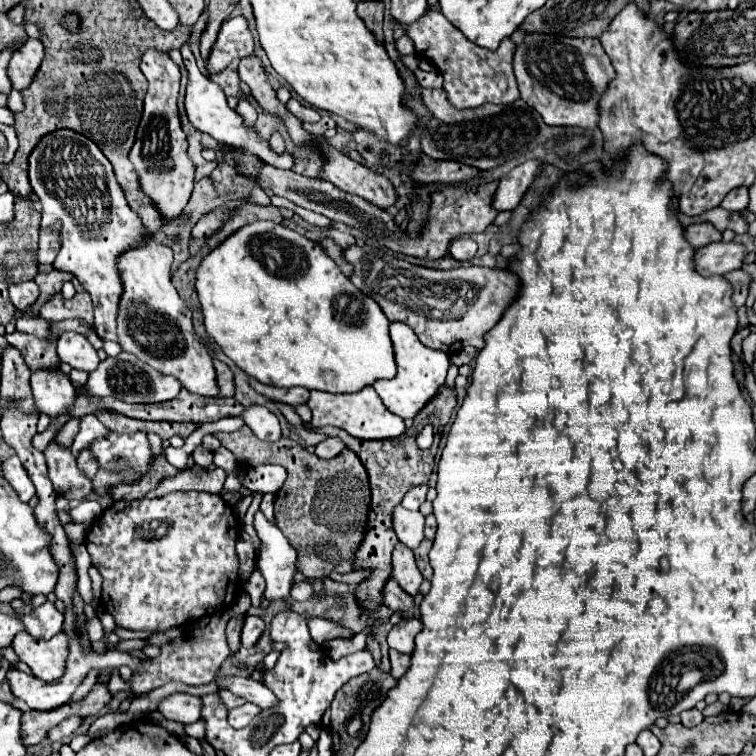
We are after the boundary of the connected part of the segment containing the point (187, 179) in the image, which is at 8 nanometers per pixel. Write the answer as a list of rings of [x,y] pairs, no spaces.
[[[146,50],[140,58],[140,70],[148,80],[148,92],[144,98],[142,122],[138,126],[136,142],[130,150],[130,160],[138,170],[142,180],[142,190],[154,198],[158,210],[174,220],[186,208],[192,188],[194,188],[194,166],[188,160],[186,134],[182,132],[178,118],[178,86],[180,86],[180,68],[162,50]]]

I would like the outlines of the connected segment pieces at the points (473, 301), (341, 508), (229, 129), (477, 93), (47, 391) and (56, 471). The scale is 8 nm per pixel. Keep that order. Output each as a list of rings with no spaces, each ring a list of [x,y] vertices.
[[[358,244],[346,248],[346,260],[354,264],[352,284],[364,294],[370,294],[370,298],[382,306],[390,322],[408,324],[424,346],[446,354],[454,354],[466,344],[482,350],[484,334],[496,326],[518,292],[518,278],[512,272],[498,268],[468,266],[430,270],[394,258],[392,254],[386,254],[384,258],[384,250]]]
[[[248,426],[232,434],[218,432],[216,438],[228,448],[238,462],[248,464],[280,464],[286,468],[288,478],[276,494],[276,526],[298,550],[298,572],[304,576],[320,576],[320,564],[314,560],[330,560],[330,572],[350,572],[354,562],[354,550],[362,542],[368,506],[370,506],[370,484],[368,474],[360,458],[352,450],[344,450],[340,458],[320,460],[310,454],[298,442],[282,438],[282,442],[262,442],[254,436]]]
[[[184,44],[182,48],[182,58],[184,58],[184,66],[188,70],[188,84],[186,84],[186,98],[184,98],[184,106],[186,106],[186,114],[188,114],[188,120],[190,124],[200,130],[200,132],[206,132],[210,134],[214,140],[218,140],[220,144],[230,144],[230,146],[238,146],[250,154],[256,154],[258,158],[262,158],[266,164],[272,164],[276,168],[292,168],[294,160],[288,152],[284,154],[274,154],[270,144],[254,132],[254,128],[244,128],[242,124],[242,118],[240,114],[236,114],[232,108],[228,108],[226,104],[226,96],[222,92],[222,88],[218,84],[214,84],[208,76],[204,76],[198,66],[196,66],[196,60],[194,60],[194,54],[190,50],[190,44]]]
[[[428,8],[422,14],[422,18],[418,18],[418,22],[404,24],[402,28],[404,28],[406,36],[414,42],[416,54],[420,58],[430,60],[434,64],[434,68],[442,74],[446,98],[454,108],[458,108],[458,110],[478,108],[486,102],[508,104],[508,102],[520,98],[516,78],[512,72],[512,54],[514,54],[516,46],[512,44],[510,38],[506,38],[502,42],[502,46],[494,52],[482,50],[480,46],[474,46],[470,40],[462,38],[462,34],[458,34],[458,30],[454,30],[454,26],[450,26],[450,22],[446,22],[440,8]]]
[[[60,368],[32,372],[30,384],[38,410],[50,416],[52,420],[60,412],[68,414],[76,400],[76,386],[70,382],[68,374],[64,374]]]
[[[50,442],[44,454],[48,462],[48,478],[52,480],[58,496],[68,500],[84,500],[88,494],[92,494],[90,478],[78,470],[76,458],[68,448],[60,448],[56,442]]]

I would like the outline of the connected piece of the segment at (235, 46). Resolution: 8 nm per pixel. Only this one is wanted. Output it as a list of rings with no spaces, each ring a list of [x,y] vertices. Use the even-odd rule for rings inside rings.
[[[236,16],[224,20],[218,38],[206,60],[208,74],[220,74],[236,58],[246,58],[254,54],[254,42],[246,18]]]

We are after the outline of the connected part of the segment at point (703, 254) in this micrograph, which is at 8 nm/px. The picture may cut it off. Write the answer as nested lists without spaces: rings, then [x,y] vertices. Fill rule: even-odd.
[[[714,242],[696,252],[696,266],[702,276],[728,274],[740,270],[746,260],[746,248],[738,242]]]

